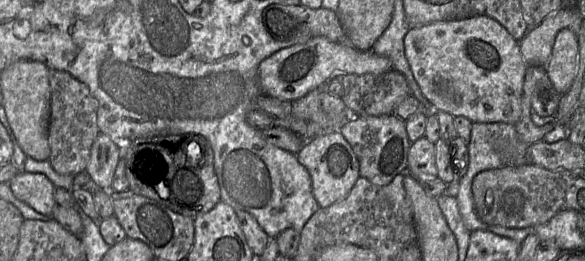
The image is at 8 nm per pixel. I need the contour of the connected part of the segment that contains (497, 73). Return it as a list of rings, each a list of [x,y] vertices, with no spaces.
[[[477,16],[462,20],[438,21],[412,27],[404,37],[404,53],[423,96],[434,110],[464,116],[471,122],[517,123],[522,114],[521,100],[528,65],[520,53],[520,43],[494,19]]]

